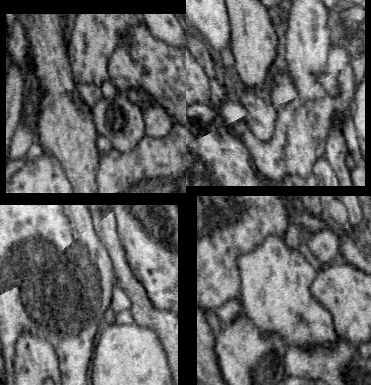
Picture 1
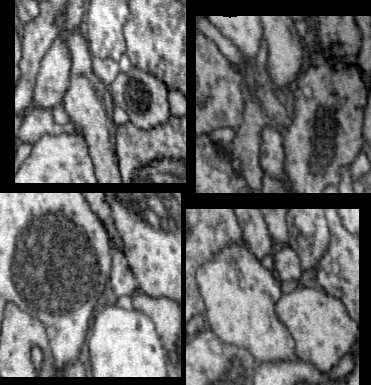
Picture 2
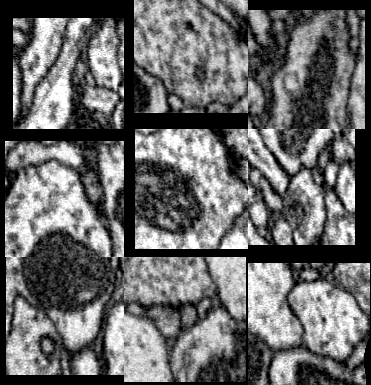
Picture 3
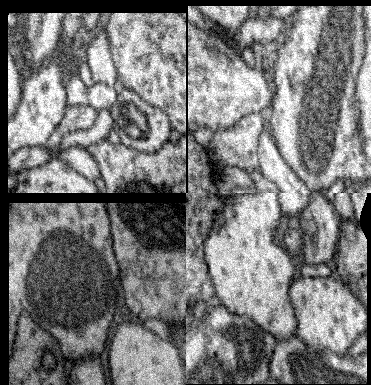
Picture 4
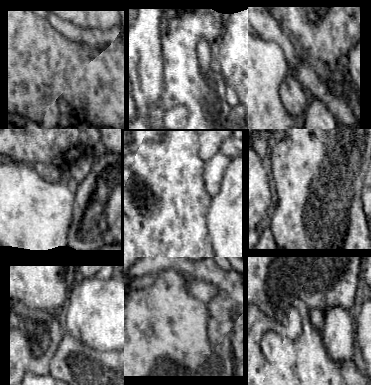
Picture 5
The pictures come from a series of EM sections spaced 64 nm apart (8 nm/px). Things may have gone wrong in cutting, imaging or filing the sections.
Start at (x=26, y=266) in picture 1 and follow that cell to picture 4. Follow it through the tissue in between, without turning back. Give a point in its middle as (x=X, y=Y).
(x=52, y=254)

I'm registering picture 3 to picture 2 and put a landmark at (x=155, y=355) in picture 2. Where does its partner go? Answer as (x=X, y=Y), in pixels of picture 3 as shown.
(x=158, y=359)

